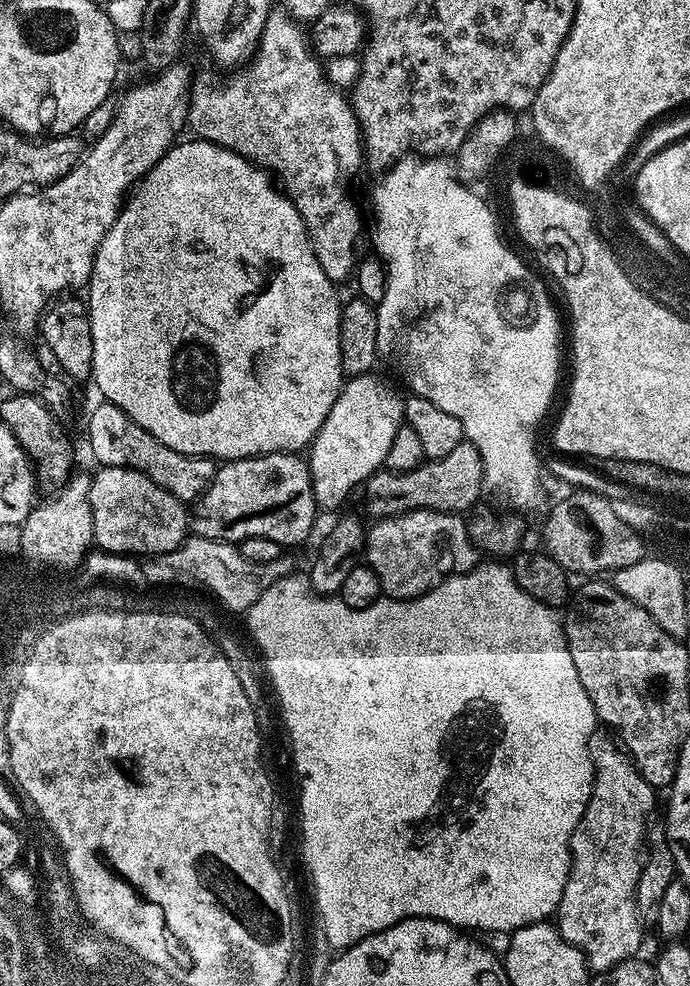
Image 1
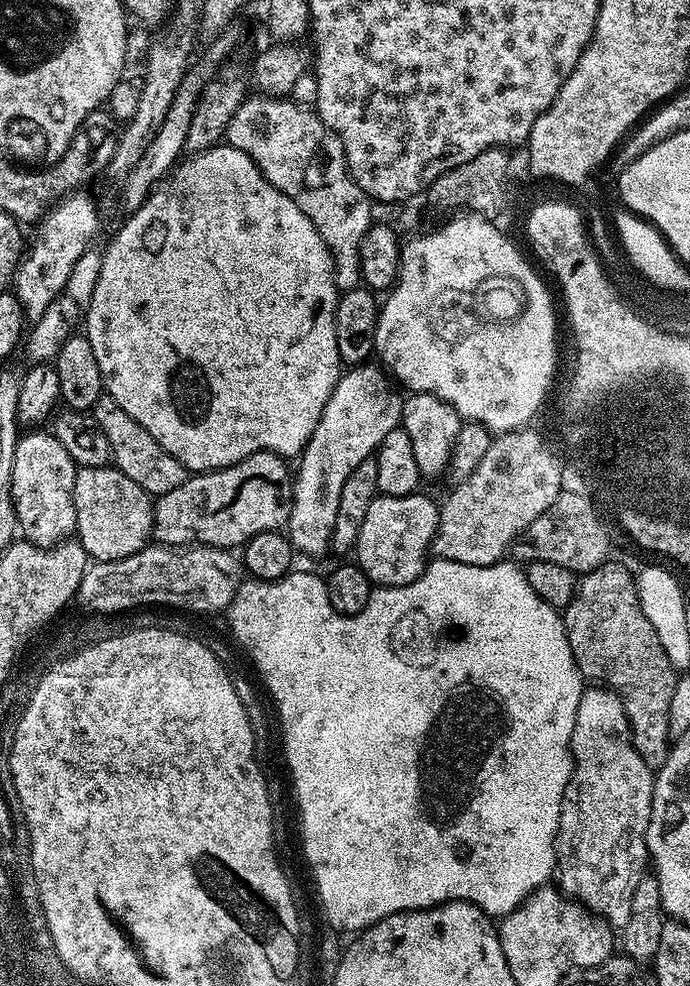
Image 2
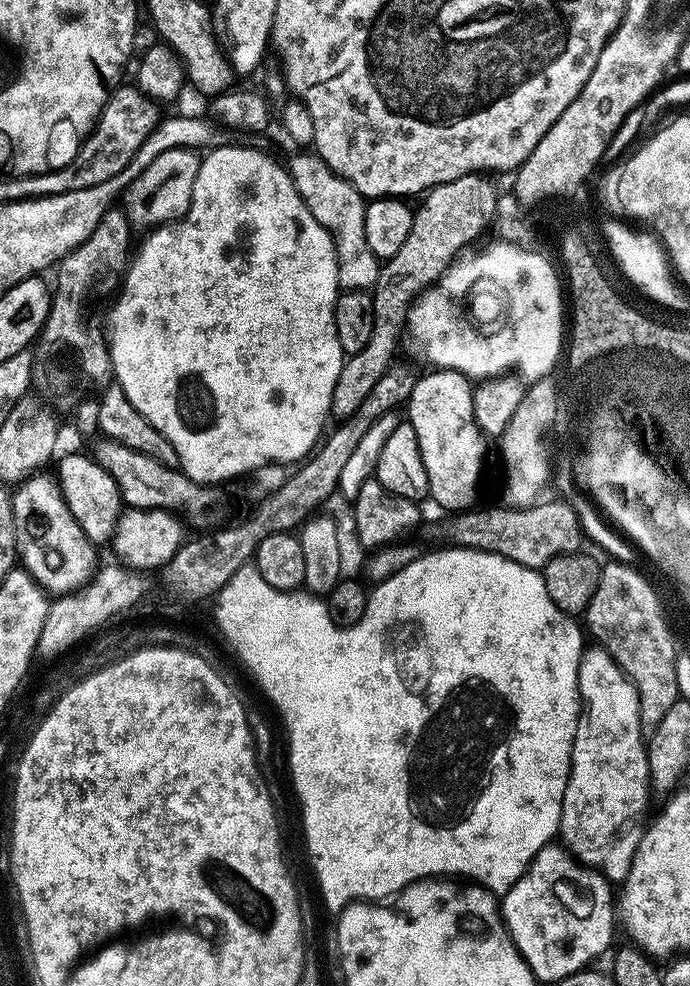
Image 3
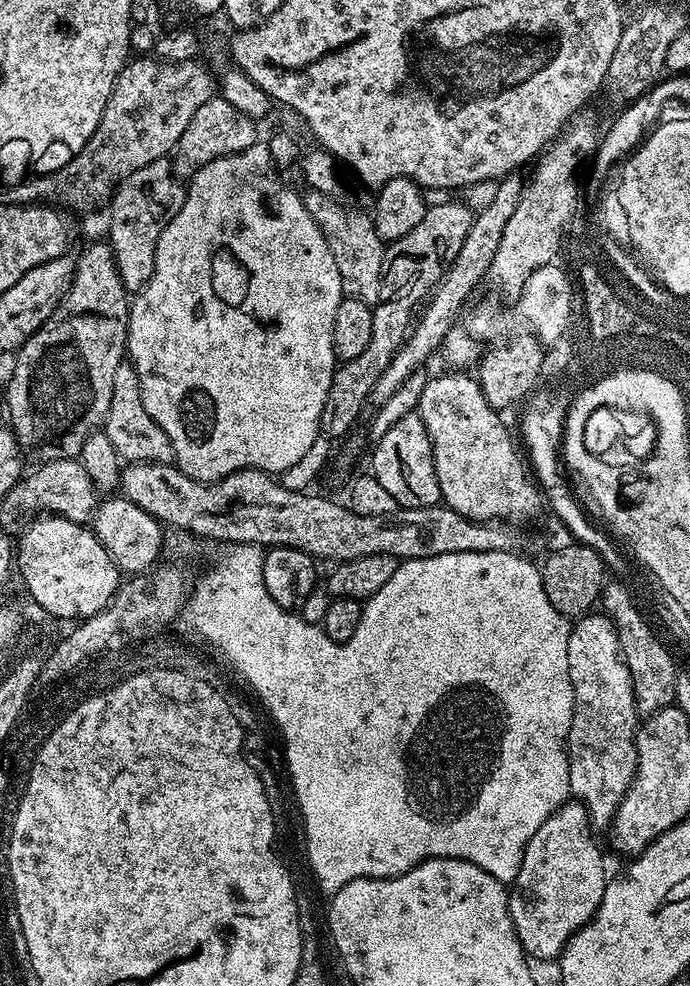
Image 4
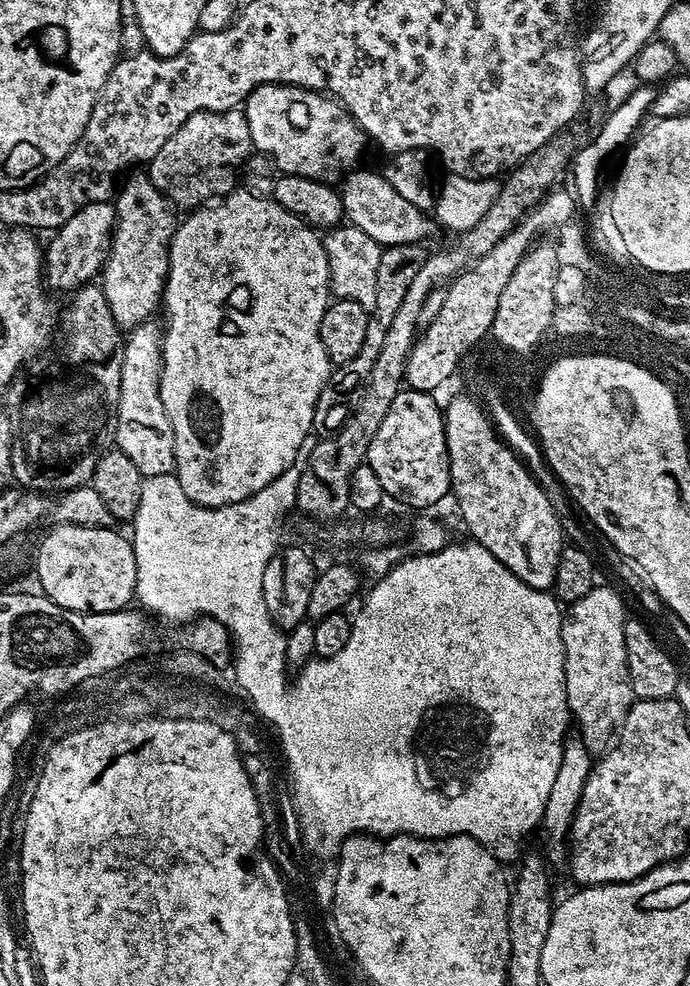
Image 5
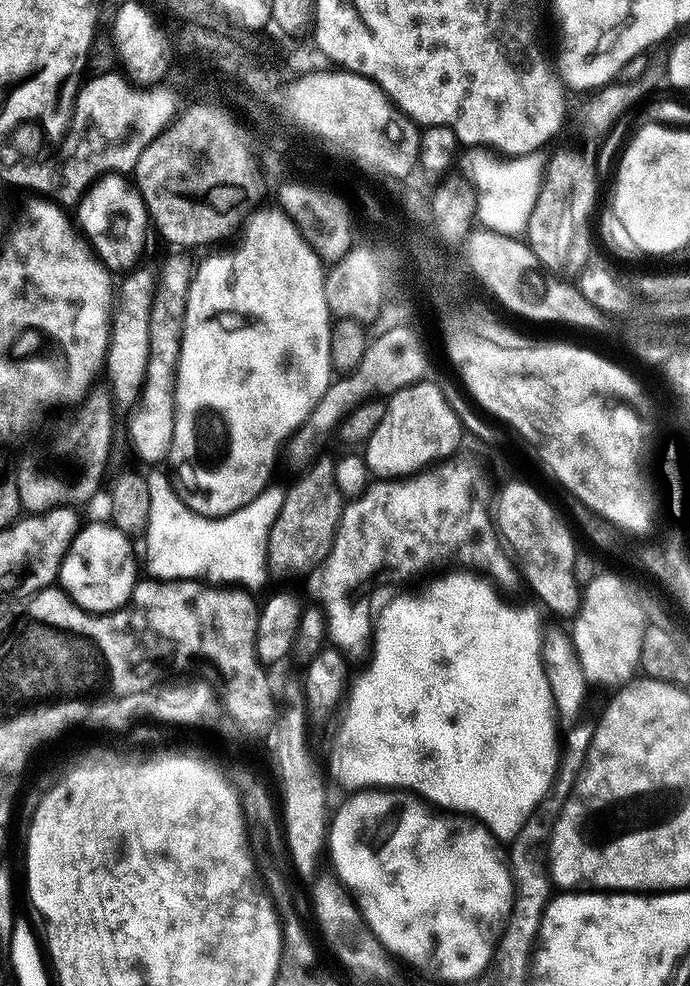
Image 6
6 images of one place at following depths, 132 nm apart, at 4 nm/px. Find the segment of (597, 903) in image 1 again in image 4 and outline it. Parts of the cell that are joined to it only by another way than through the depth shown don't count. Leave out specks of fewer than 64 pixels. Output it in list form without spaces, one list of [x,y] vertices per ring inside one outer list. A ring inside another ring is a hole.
[[[589,614],[579,617],[571,625],[568,634],[568,657],[570,658],[570,682],[574,690],[576,710],[568,735],[568,769],[570,770],[569,793],[584,805],[588,819],[593,825],[611,825],[616,817],[622,798],[628,793],[632,779],[636,777],[636,729],[638,713],[632,689],[630,670],[620,654],[616,628],[606,614]]]

